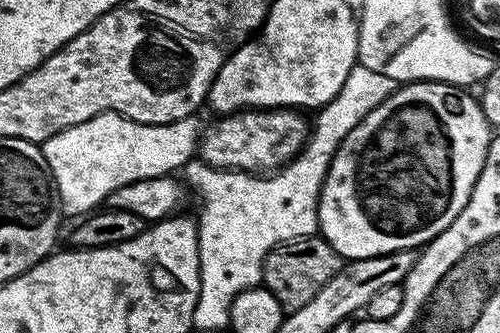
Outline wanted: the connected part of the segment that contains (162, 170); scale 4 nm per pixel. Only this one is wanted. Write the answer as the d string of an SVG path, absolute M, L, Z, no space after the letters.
M102 112L100 116L94 116L77 126L69 126L53 134L53 138L43 141L41 147L59 191L62 215L86 217L96 211L106 201L107 196L113 194L113 190L121 190L121 186L129 186L129 182L141 182L141 178L157 178L178 173L183 165L192 160L199 147L201 127L199 128L197 121L195 116L187 116L184 120L168 124L142 124L125 118L119 112Z

